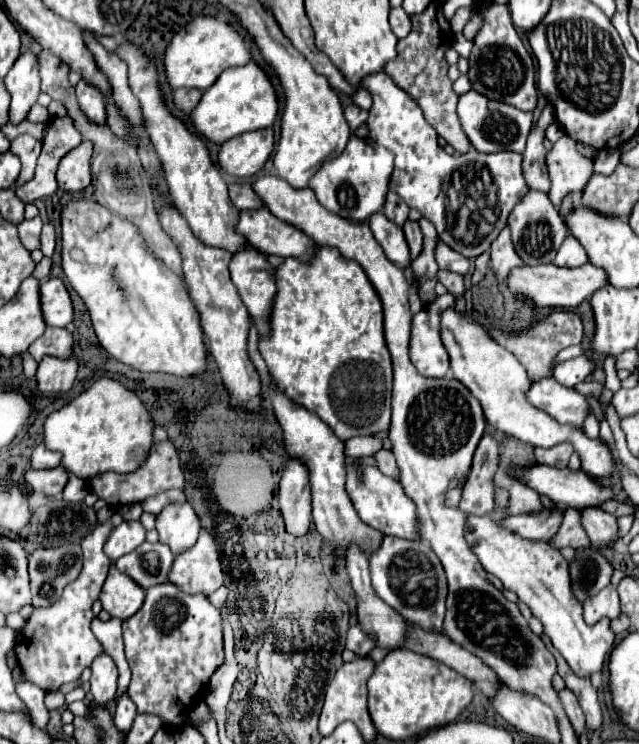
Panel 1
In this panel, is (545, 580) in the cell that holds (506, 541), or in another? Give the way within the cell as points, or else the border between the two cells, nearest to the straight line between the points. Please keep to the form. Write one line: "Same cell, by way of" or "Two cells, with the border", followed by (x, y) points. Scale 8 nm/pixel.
Same cell, by way of (525, 563)

